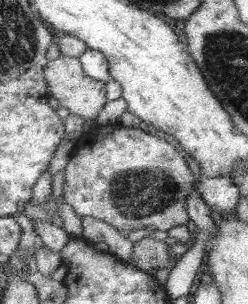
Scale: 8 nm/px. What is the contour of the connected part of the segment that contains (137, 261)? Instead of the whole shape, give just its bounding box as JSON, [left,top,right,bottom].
[132,236,177,271]

